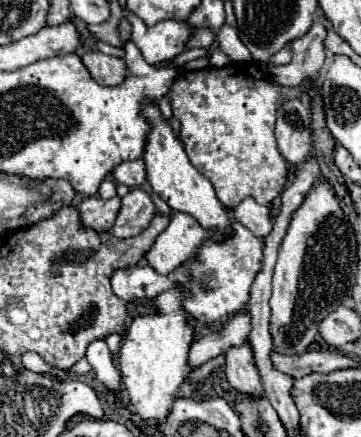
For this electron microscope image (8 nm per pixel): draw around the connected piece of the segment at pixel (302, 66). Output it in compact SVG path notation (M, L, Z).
M316 21L304 37L290 41L294 55L288 65L260 64L260 67L263 71L268 71L276 83L288 87L296 87L304 79L306 81L318 79L320 67L324 63L324 45L322 45L324 37L326 37L326 25Z

